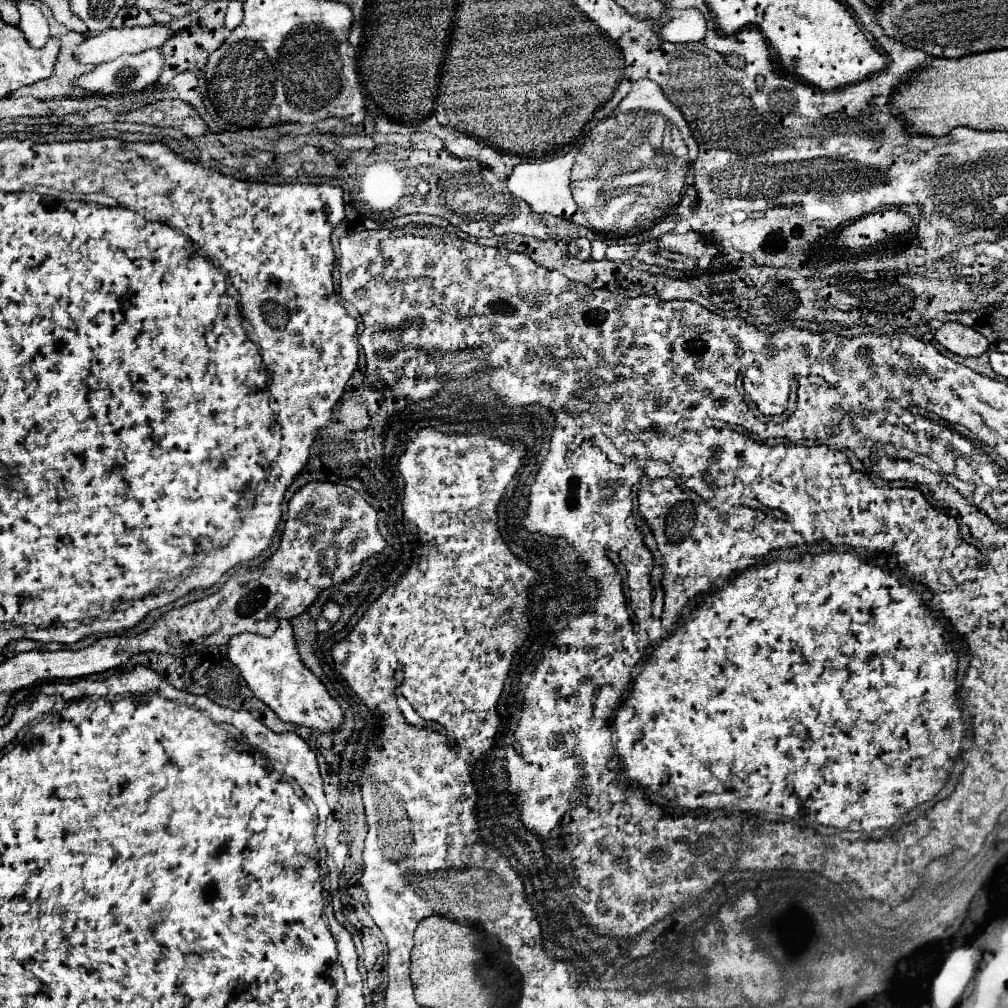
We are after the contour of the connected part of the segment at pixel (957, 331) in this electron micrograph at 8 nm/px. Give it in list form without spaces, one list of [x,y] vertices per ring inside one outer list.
[[[959,322],[943,324],[937,330],[937,340],[957,356],[981,356],[989,350],[989,342],[983,334]]]

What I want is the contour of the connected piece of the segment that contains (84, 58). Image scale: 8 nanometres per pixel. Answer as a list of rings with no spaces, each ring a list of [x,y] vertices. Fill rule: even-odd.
[[[165,26],[109,28],[99,36],[85,36],[73,54],[77,62],[95,66],[121,54],[139,54],[149,48],[161,48],[167,42],[167,36],[171,36],[171,30]]]

